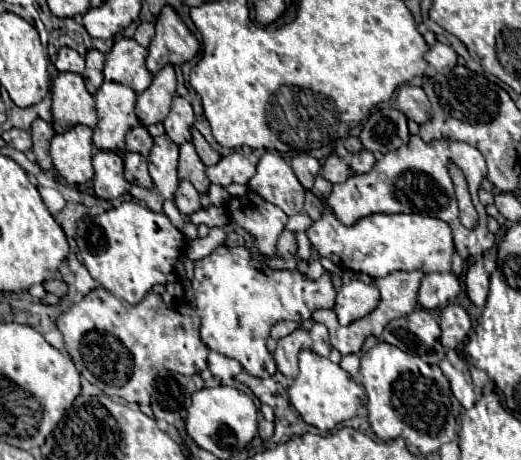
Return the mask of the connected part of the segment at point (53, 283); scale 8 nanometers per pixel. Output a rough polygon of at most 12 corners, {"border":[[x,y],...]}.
{"border":[[59,278],[45,282],[47,292],[63,298],[67,284]]}

